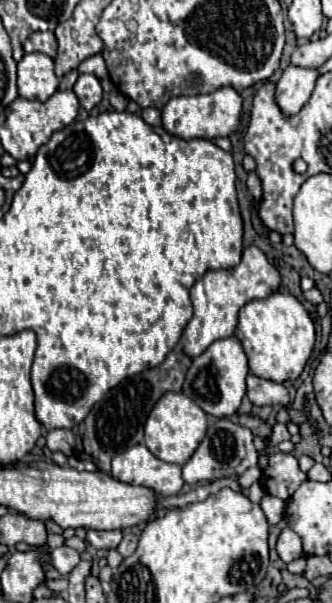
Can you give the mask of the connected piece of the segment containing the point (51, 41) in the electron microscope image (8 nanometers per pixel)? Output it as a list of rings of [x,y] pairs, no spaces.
[[[36,31],[24,43],[26,53],[36,53],[38,51],[38,53],[44,53],[44,55],[48,55],[52,59],[56,57],[56,49],[58,49],[58,45],[56,45],[56,37],[54,37],[52,31],[46,31],[46,33]]]

